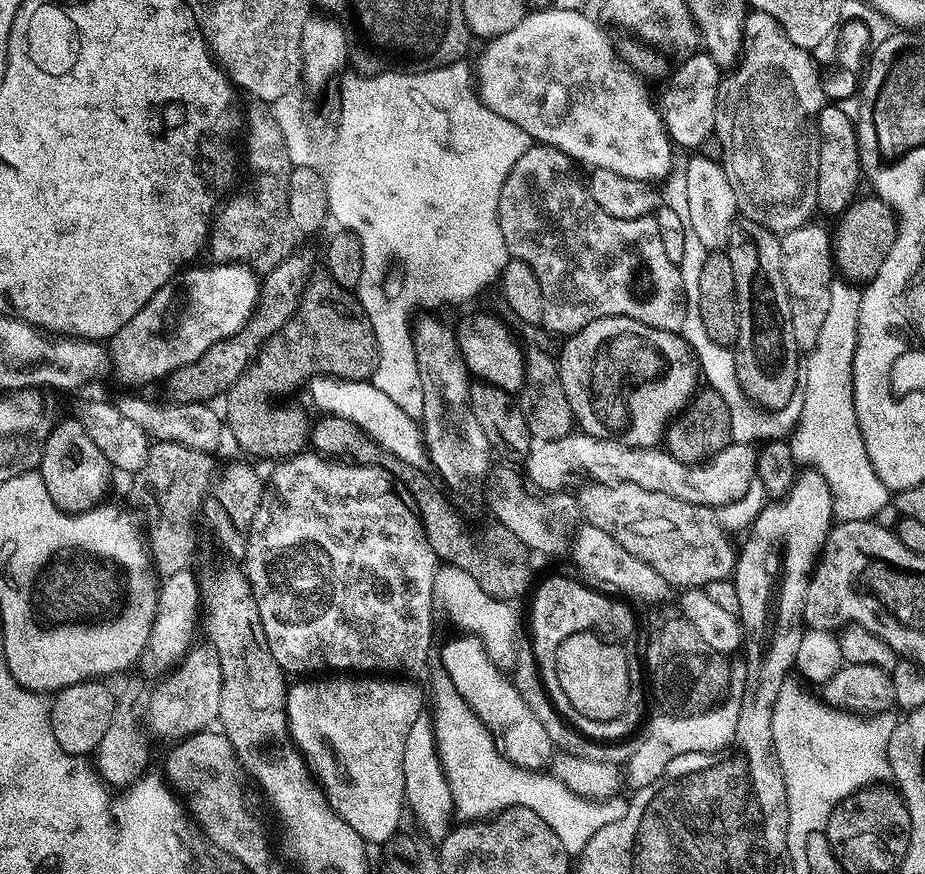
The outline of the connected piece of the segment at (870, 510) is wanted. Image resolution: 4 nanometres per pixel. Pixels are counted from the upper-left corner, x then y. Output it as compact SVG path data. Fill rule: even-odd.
M833 279L830 288L830 307L827 309L826 318L823 319L823 325L818 333L818 340L814 344L813 348L806 352L807 363L807 375L806 375L806 396L803 403L803 409L801 417L798 418L797 426L793 430L790 443L792 446L792 457L795 458L797 465L803 466L805 469L814 471L824 480L825 486L828 488L828 492L831 496L831 511L833 517L837 521L842 520L870 520L879 517L879 512L884 507L889 507L890 504L890 489L878 478L878 474L874 470L870 458L866 454L866 448L862 442L862 434L858 430L858 418L854 414L854 394L852 393L852 363L854 362L854 350L856 349L856 342L858 340L858 310L860 309L860 293L861 289L857 285L843 279Z

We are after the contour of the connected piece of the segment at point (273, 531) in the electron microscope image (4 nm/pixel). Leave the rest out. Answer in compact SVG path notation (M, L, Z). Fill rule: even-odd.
M303 450L295 456L290 456L287 459L281 459L277 463L276 469L272 472L272 496L276 499L276 505L273 506L272 512L261 510L256 516L251 517L248 538L245 542L245 552L242 555L242 571L246 575L249 586L251 588L251 596L257 602L258 618L261 619L262 630L265 638L268 640L269 650L273 654L273 658L284 669L285 673L292 674L292 672L312 672L308 674L320 674L323 668L336 668L337 673L340 674L408 674L415 664L423 662L428 654L430 648L430 640L432 638L432 608L434 609L434 597L432 594L432 587L434 586L434 578L436 577L436 570L438 567L438 559L435 556L434 550L430 548L430 543L427 542L427 536L423 530L423 523L416 511L411 499L402 491L402 485L384 468L377 468L374 465L362 465L353 462L345 462L340 458L329 458L326 455L317 454L312 450Z

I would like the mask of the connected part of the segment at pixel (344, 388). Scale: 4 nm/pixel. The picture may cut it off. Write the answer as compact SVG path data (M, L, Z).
M317 376L311 381L310 388L312 404L317 408L317 413L349 419L377 443L384 445L386 450L400 457L412 456L412 448L408 445L407 419L399 416L399 409L389 402L386 394L382 394L382 390L378 390L375 384L362 380L338 380L330 376Z

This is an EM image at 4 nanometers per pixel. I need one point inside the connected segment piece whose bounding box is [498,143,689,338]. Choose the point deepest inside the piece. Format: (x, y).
(590, 265)

